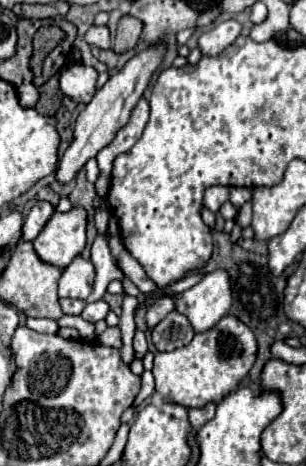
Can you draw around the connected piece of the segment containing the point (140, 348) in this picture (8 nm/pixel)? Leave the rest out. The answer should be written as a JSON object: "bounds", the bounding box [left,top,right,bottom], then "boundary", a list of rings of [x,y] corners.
{"bounds":[133,329,147,357],"boundary":[[[141,329],[135,331],[135,337],[133,337],[133,347],[135,347],[135,353],[137,357],[143,357],[147,353],[147,339],[145,339],[145,333]]]}

